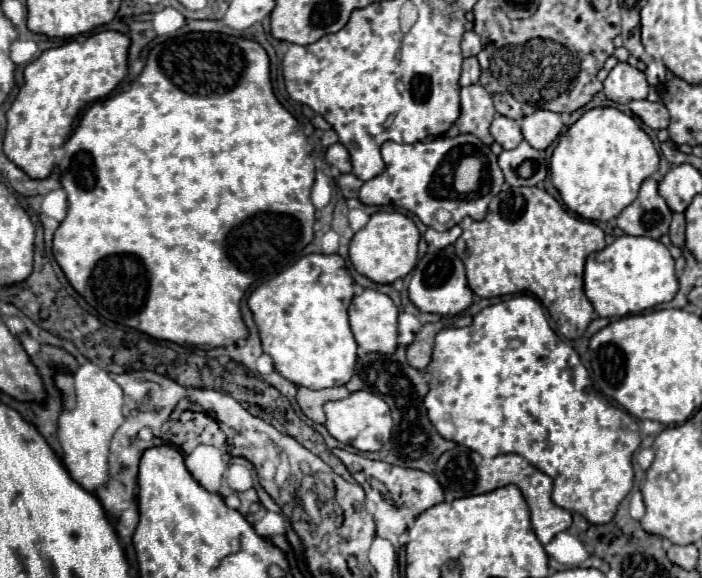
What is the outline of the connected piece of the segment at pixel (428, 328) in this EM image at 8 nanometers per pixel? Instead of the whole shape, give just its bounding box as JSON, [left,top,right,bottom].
[407,322,443,370]

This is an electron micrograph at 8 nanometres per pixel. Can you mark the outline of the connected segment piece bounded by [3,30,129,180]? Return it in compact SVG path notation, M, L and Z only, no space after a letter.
M103 30L103 32L89 36L81 44L69 42L69 44L59 46L59 48L45 50L37 60L27 64L23 70L25 82L23 82L15 102L7 110L7 132L5 132L5 140L3 140L5 156L11 162L15 162L31 178L37 178L37 180L49 178L53 174L55 164L57 164L55 150L63 146L63 142L69 136L79 112L87 104L107 96L125 78L125 74L127 74L127 48L129 48L129 38L125 34Z

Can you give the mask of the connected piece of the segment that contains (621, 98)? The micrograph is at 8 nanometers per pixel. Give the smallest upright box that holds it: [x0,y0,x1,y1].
[603,62,649,104]

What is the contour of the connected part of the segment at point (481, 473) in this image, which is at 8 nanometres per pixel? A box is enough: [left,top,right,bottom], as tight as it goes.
[435,446,571,546]

